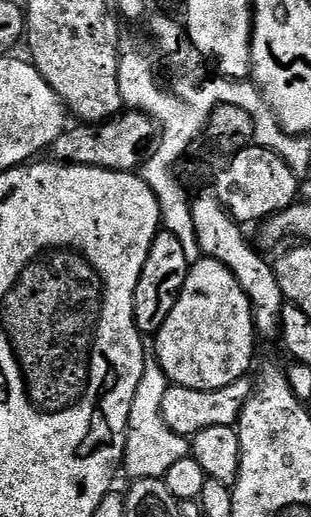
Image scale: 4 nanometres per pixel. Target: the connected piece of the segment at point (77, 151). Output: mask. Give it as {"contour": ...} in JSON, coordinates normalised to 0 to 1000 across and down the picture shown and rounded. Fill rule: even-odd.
{"contour":[[[408,211],[370,228],[344,236],[312,240],[238,240],[196,259],[161,280],[158,296],[177,313],[222,313],[228,321],[293,321],[296,325],[334,325],[338,329],[415,329],[441,331],[469,311],[502,275],[502,240],[473,221],[453,221],[444,213]]]}

